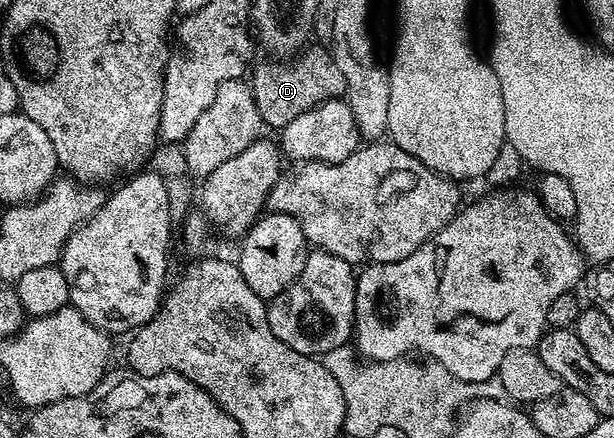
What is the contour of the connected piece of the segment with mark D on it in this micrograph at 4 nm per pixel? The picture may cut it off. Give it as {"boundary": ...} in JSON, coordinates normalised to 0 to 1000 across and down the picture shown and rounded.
{"boundary":[[[500,107],[484,123],[477,137],[440,135],[435,148],[412,160],[404,192],[417,226],[417,253],[423,253],[428,288],[456,299],[482,263],[495,263],[495,253],[508,253],[508,244],[524,240],[531,231],[547,231],[564,219],[560,169],[547,153],[539,114]]]}

